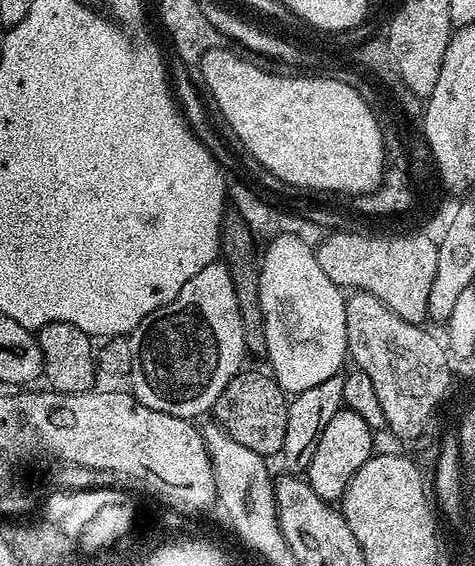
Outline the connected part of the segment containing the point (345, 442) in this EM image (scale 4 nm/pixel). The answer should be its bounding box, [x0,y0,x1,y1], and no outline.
[307,409,375,503]

